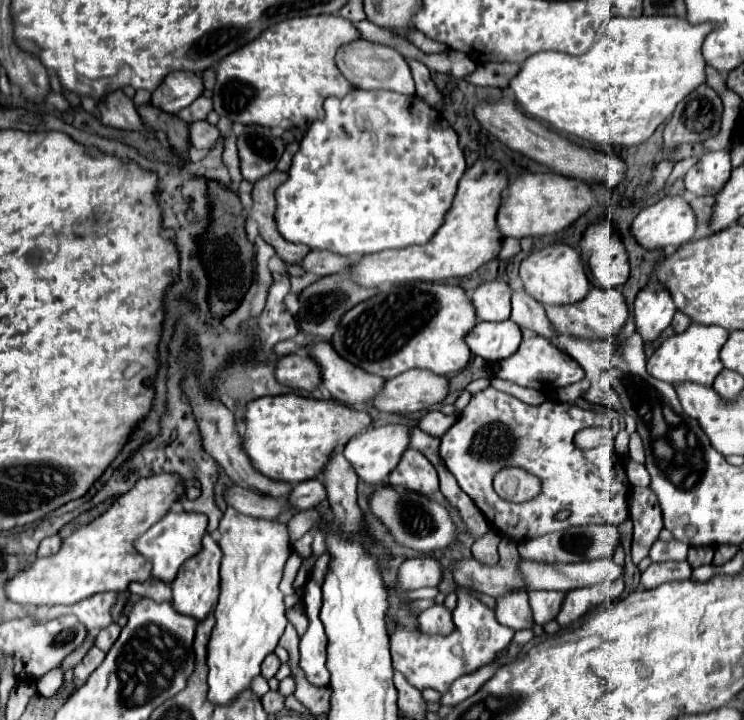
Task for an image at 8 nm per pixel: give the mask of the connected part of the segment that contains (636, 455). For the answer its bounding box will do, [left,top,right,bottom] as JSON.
[629,433,645,463]

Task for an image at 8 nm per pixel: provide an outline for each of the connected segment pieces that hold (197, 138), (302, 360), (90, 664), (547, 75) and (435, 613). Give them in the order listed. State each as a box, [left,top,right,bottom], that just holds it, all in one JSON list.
[[189,121,221,151],[275,355,319,391],[73,647,105,683],[509,15,711,147],[417,605,453,633]]

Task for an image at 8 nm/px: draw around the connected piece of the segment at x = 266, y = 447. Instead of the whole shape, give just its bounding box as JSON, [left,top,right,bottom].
[243,393,371,485]

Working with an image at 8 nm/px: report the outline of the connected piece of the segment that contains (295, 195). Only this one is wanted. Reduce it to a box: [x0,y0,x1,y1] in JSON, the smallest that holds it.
[275,91,465,257]

